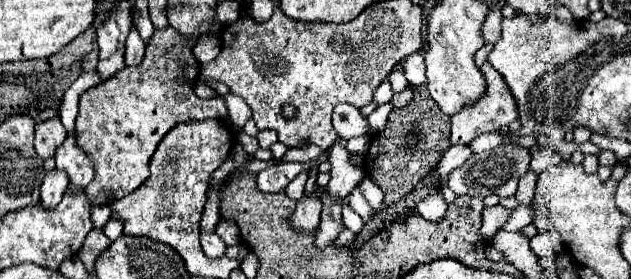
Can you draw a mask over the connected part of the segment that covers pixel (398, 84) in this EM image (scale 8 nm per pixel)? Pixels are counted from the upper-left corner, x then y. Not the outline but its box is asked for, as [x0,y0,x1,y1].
[388,66,410,92]

